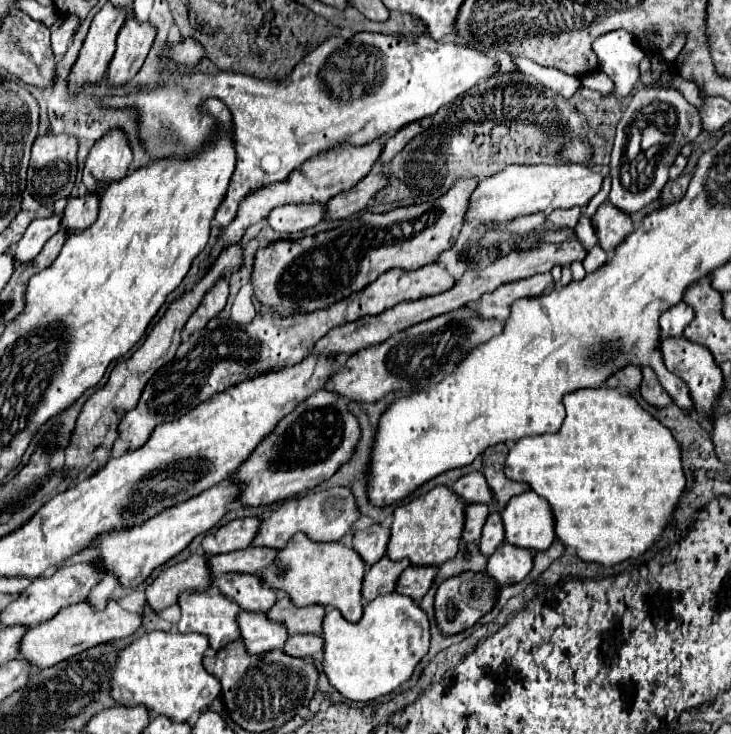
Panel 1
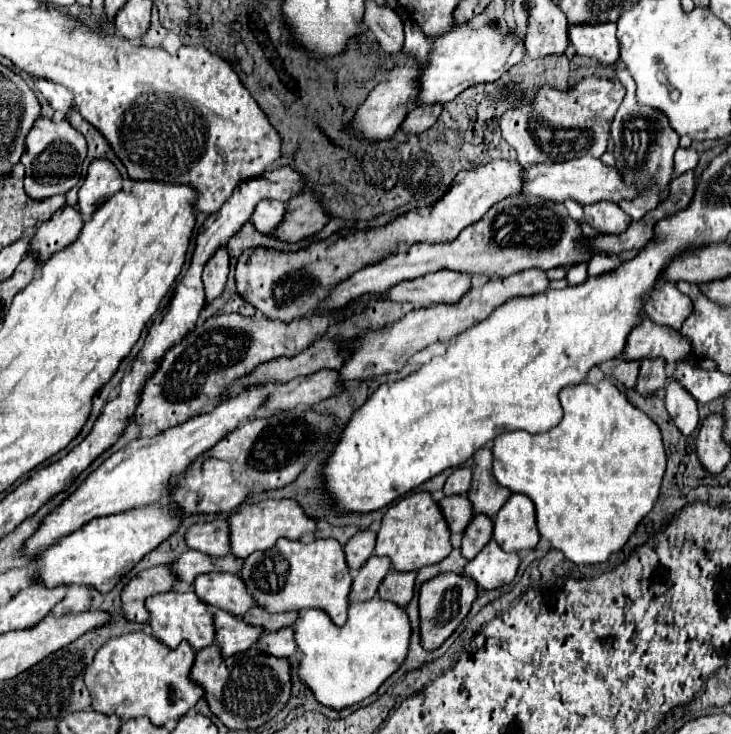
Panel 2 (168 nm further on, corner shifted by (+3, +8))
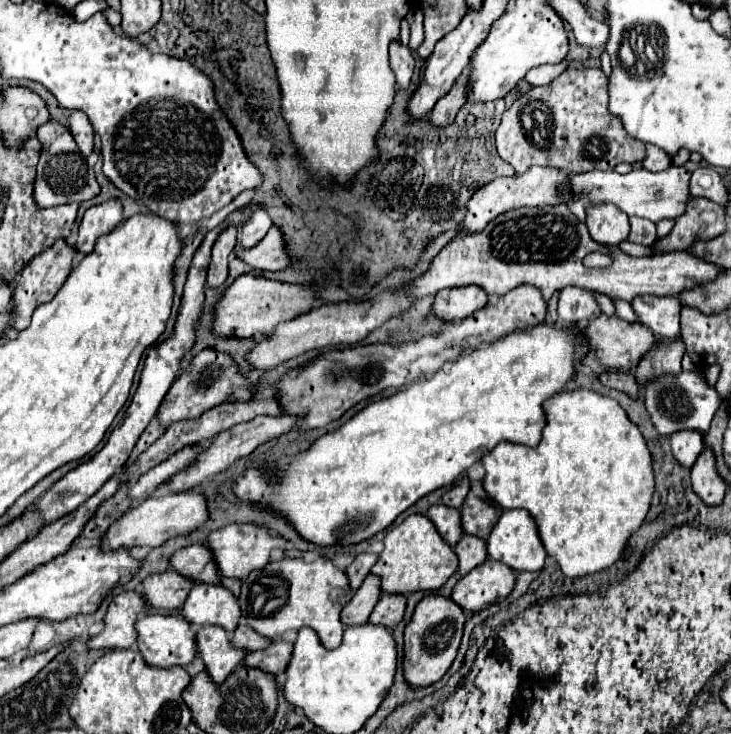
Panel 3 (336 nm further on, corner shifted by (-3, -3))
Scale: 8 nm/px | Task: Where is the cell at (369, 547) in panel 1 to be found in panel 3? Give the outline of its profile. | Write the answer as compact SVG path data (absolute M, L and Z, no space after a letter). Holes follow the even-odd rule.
M360 553L354 557L354 561L346 567L346 575L350 579L350 587L356 591L362 581L366 579L366 575L370 573L370 569L374 567L374 563L378 561L376 553Z

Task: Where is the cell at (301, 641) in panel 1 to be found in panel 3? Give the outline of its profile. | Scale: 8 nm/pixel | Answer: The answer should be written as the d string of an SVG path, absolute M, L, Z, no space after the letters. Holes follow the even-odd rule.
M274 641L268 649L262 651L250 651L244 657L244 663L248 667L258 667L266 673L280 675L286 671L286 663L290 663L290 655L294 651L294 645L288 641Z

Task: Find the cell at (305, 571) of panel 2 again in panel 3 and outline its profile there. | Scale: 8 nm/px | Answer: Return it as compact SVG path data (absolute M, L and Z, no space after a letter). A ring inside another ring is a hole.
M284 557L280 561L268 563L264 569L252 571L248 579L242 581L242 593L238 597L242 615L256 633L276 639L282 635L282 631L308 625L318 633L324 647L328 649L336 649L342 643L344 623L340 619L340 611L350 599L352 591L348 575L324 557L310 563L298 557ZM274 577L282 579L286 585L276 585Z

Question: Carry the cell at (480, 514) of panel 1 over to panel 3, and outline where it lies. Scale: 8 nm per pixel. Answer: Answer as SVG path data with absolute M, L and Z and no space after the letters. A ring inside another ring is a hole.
M440 503L440 505L432 505L426 515L432 519L438 533L442 535L442 539L446 543L450 543L450 547L454 547L458 543L458 539L464 535L464 531L460 531L462 517L460 517L458 509L450 509Z

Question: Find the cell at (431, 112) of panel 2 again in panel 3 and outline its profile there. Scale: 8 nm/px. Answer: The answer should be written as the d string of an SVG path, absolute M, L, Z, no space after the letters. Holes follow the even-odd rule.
M462 75L454 87L448 91L448 95L444 95L432 109L430 113L430 123L434 123L436 127L442 127L442 125L450 125L456 117L456 113L460 111L460 107L464 105L464 97L466 97L466 77Z

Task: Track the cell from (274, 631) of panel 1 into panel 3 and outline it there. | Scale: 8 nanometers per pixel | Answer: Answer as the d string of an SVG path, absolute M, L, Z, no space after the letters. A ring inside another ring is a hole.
M200 627L198 655L206 663L206 671L214 683L222 683L242 663L242 655L246 655L246 651L230 647L230 637L222 627Z

